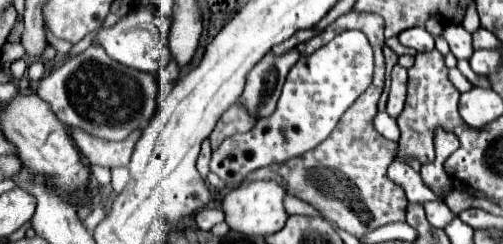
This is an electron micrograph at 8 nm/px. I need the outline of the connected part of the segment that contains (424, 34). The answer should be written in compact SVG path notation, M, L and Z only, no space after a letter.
M412 27L410 31L402 31L398 35L400 43L406 47L412 47L416 51L432 51L434 49L434 37L424 27Z

